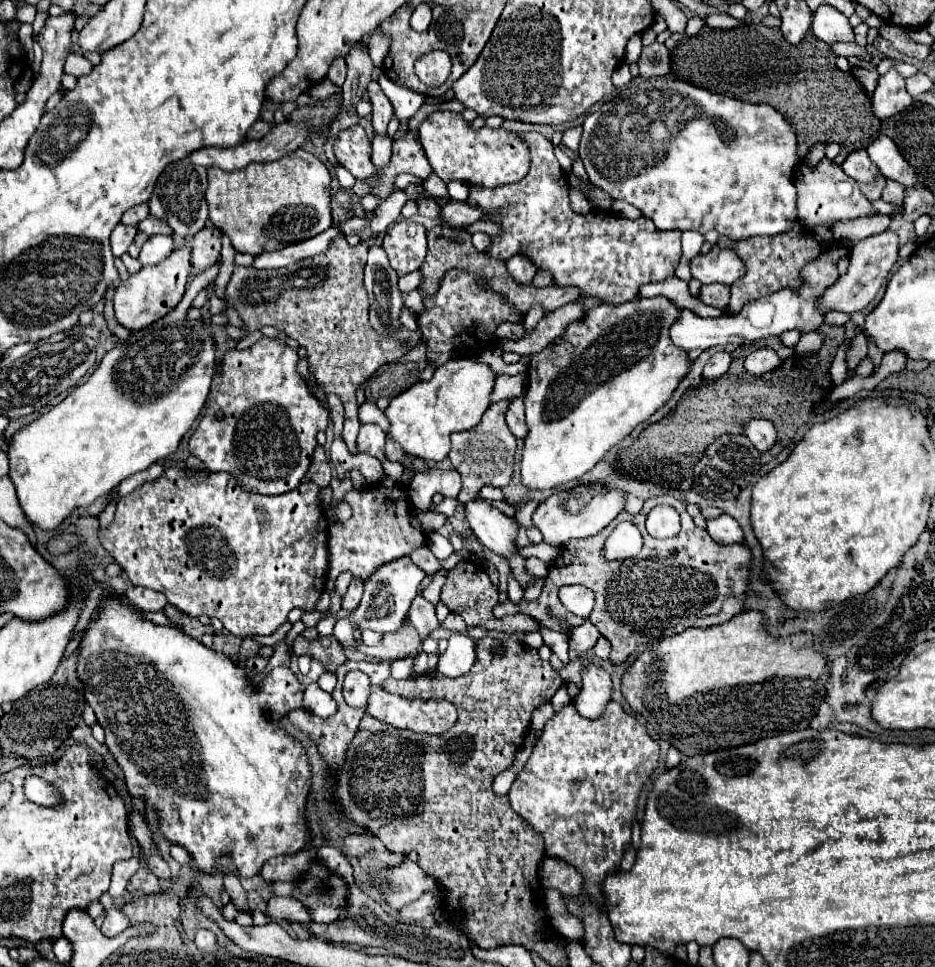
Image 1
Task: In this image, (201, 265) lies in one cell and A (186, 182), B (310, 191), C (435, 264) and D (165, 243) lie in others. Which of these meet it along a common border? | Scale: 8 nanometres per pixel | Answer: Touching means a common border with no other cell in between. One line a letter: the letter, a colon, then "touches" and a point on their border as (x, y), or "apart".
A: touches (198, 230)
B: touches (216, 227)
C: apart
D: apart

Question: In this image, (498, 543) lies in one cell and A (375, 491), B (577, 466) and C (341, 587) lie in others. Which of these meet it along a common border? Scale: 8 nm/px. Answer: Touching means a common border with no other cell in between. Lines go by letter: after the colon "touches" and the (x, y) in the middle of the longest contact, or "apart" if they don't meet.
A: apart
B: apart
C: apart

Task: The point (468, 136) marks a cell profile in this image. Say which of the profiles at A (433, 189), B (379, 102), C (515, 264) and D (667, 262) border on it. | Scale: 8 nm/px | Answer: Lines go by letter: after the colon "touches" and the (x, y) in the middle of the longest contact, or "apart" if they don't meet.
A: touches (439, 177)
B: apart
C: apart
D: touches (512, 182)

